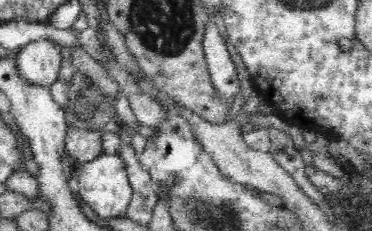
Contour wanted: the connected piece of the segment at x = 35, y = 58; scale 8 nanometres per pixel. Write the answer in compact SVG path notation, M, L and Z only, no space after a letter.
M39 37L17 51L19 71L28 81L51 86L59 80L63 54L61 45L51 37Z

